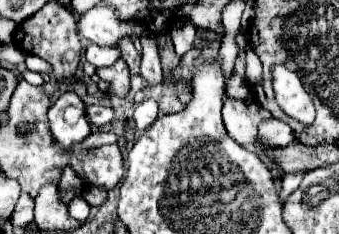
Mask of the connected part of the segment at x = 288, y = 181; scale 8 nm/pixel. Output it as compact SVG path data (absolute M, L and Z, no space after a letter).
M288 173L288 175L284 175L284 179L282 179L282 193L280 193L282 205L286 203L288 195L292 195L298 189L300 181L302 181L302 175L300 173Z

